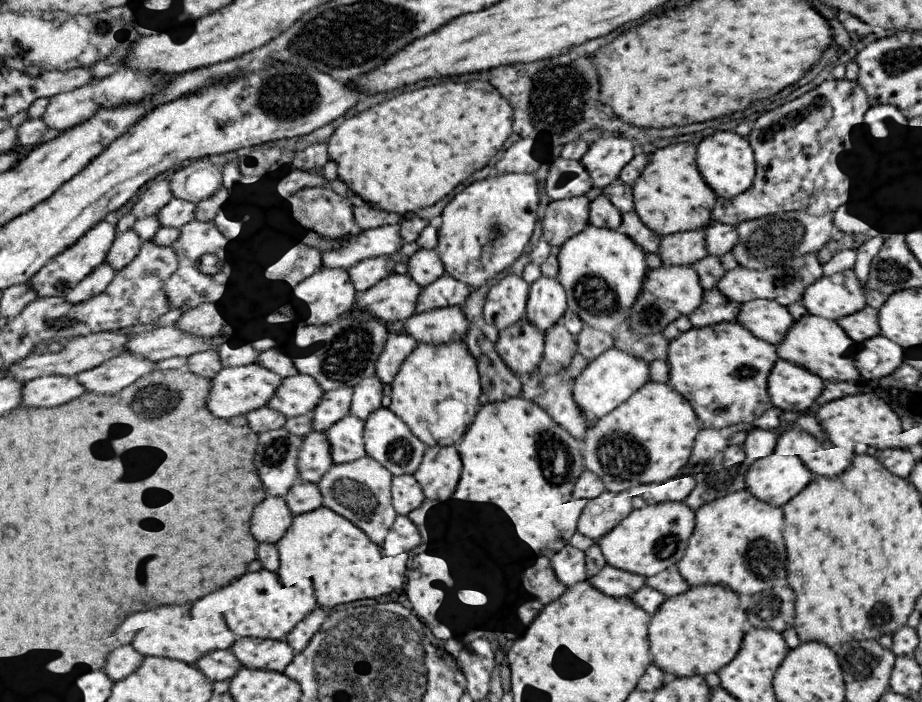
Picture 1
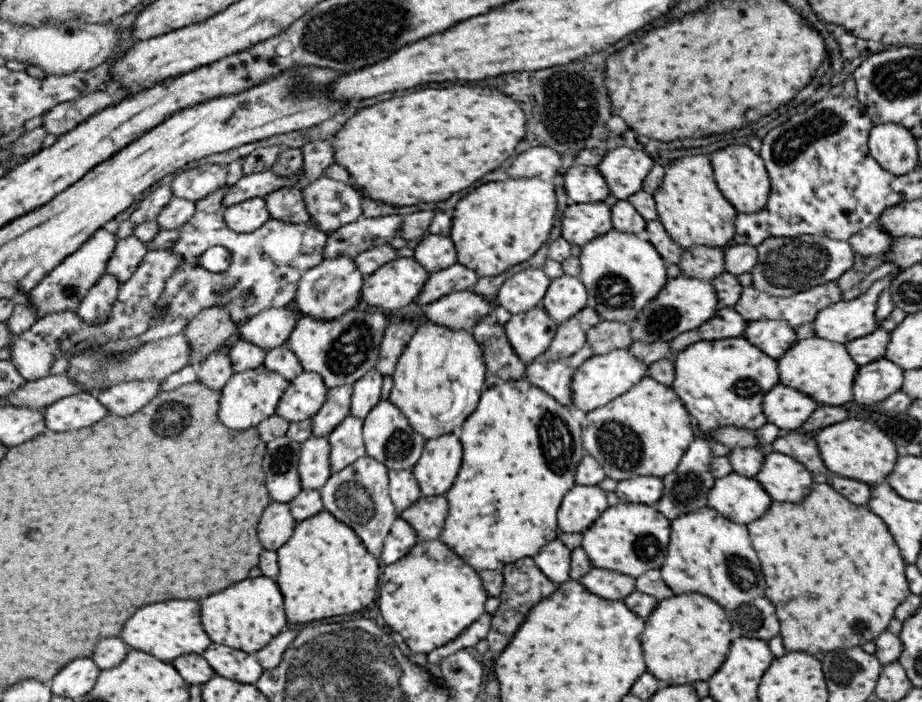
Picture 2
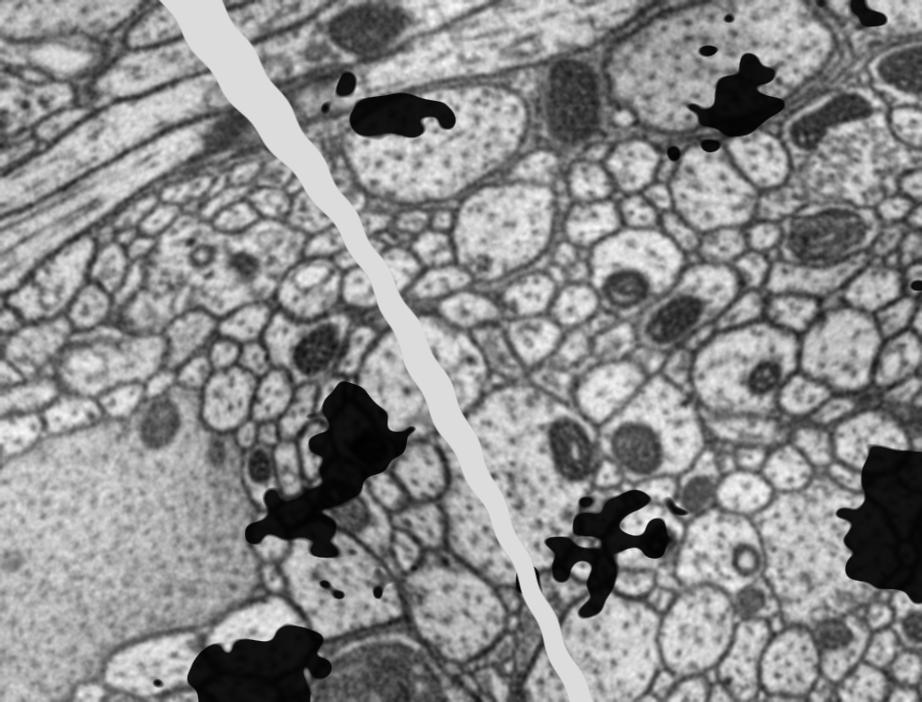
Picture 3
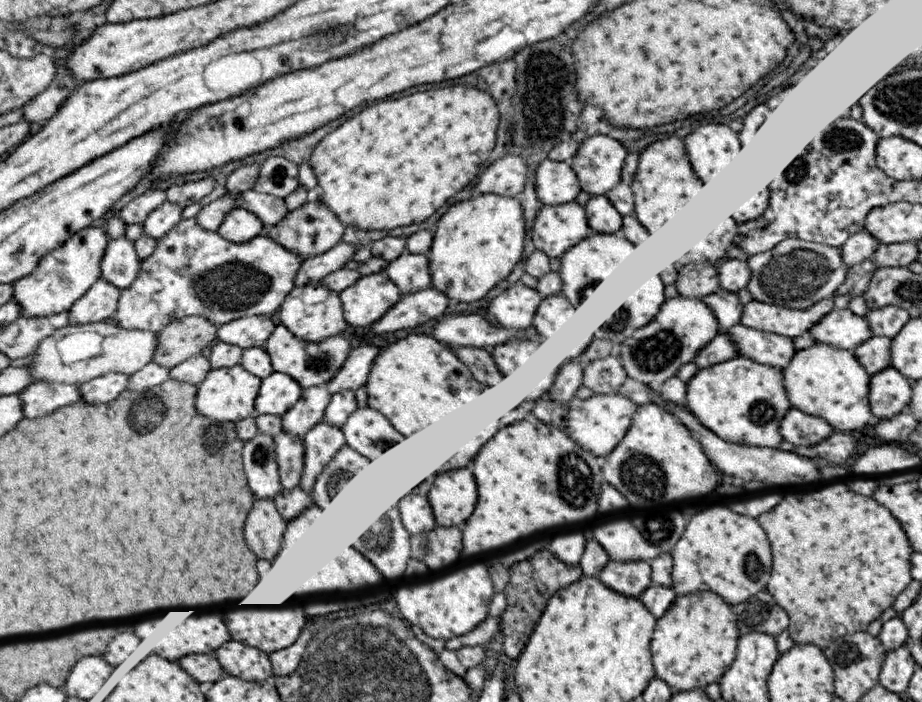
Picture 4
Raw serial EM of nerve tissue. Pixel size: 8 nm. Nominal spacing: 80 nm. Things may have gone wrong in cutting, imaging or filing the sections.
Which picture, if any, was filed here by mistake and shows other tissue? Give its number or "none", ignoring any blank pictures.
none

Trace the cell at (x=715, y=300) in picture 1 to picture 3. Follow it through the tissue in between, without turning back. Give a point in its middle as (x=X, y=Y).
(x=748, y=308)

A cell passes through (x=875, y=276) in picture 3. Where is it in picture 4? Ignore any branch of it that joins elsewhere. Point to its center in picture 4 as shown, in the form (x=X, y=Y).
(x=840, y=328)

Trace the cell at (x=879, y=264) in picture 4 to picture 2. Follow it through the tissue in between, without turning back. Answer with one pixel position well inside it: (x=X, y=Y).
(x=905, y=253)

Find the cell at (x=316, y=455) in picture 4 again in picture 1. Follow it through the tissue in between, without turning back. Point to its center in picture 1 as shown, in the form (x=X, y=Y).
(x=348, y=441)

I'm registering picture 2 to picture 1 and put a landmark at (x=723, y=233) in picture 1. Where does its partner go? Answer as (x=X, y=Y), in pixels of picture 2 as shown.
(x=749, y=251)

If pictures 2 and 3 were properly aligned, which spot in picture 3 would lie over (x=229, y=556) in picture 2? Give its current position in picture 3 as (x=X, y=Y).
(x=227, y=575)

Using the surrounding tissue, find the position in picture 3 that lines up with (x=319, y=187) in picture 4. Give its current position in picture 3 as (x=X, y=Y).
(x=344, y=167)

